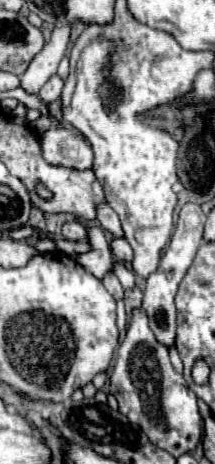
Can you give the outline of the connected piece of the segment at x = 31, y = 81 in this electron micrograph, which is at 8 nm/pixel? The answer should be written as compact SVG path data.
M61 24L53 28L51 38L45 42L43 50L33 58L27 72L21 76L21 86L29 94L39 92L41 86L49 80L49 76L57 72L57 66L65 56L69 40L71 40L71 24Z

